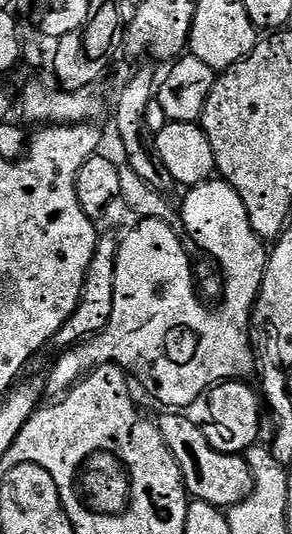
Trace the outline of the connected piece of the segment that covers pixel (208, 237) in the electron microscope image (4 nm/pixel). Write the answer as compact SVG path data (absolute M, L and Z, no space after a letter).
M212 177L205 183L199 183L195 187L190 188L186 192L187 196L183 199L183 227L187 230L187 235L196 243L199 247L204 247L213 258L219 262L219 267L224 271L221 274L221 300L223 299L224 311L220 315L214 315L206 305L199 300L197 293L199 289L197 286L197 279L195 283L195 277L193 275L193 267L191 265L191 259L188 253L185 251L184 245L177 237L176 233L171 231L167 222L163 221L161 217L154 218L142 218L138 220L137 225L129 230L125 237L120 238L120 244L117 255L117 268L116 268L116 284L114 285L114 297L113 297L113 317L109 317L109 325L100 331L98 335L74 346L70 351L62 352L58 356L59 359L51 367L51 375L46 376L47 389L46 394L51 397L62 397L83 378L84 375L91 374L97 367L104 367L106 363L114 363L115 366L121 368L122 371L126 371L128 376L133 377L156 399L159 403L164 403L167 409L186 409L191 403L197 401L199 397L204 396L211 390L216 384L224 383L227 380L246 380L247 374L254 372L257 367L257 356L253 350L253 344L251 341L251 331L249 330L249 320L251 318L251 312L255 310L255 302L259 296L259 290L261 289L261 267L257 262L253 260L259 255L260 237L253 229L253 225L249 225L249 213L245 213L245 201L241 201L241 197L237 193L237 189L233 189L228 183L223 182L222 178Z

